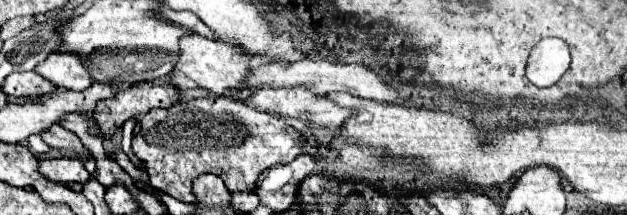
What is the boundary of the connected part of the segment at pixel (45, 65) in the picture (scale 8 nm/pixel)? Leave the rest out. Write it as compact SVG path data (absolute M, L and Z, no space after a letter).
M51 53L51 57L35 67L35 73L51 81L55 87L69 91L83 91L93 83L89 71L73 53Z

